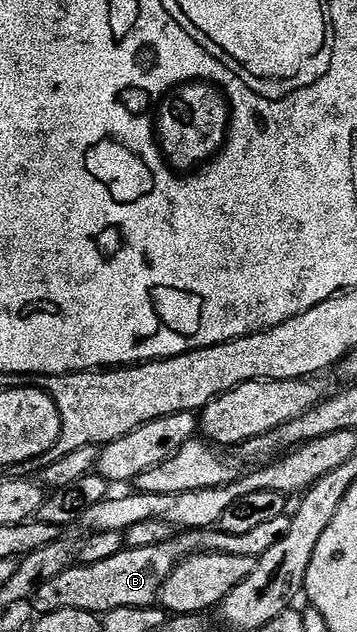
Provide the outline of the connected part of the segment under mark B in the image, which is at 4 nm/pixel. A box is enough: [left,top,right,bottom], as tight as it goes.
[30,514,291,616]

